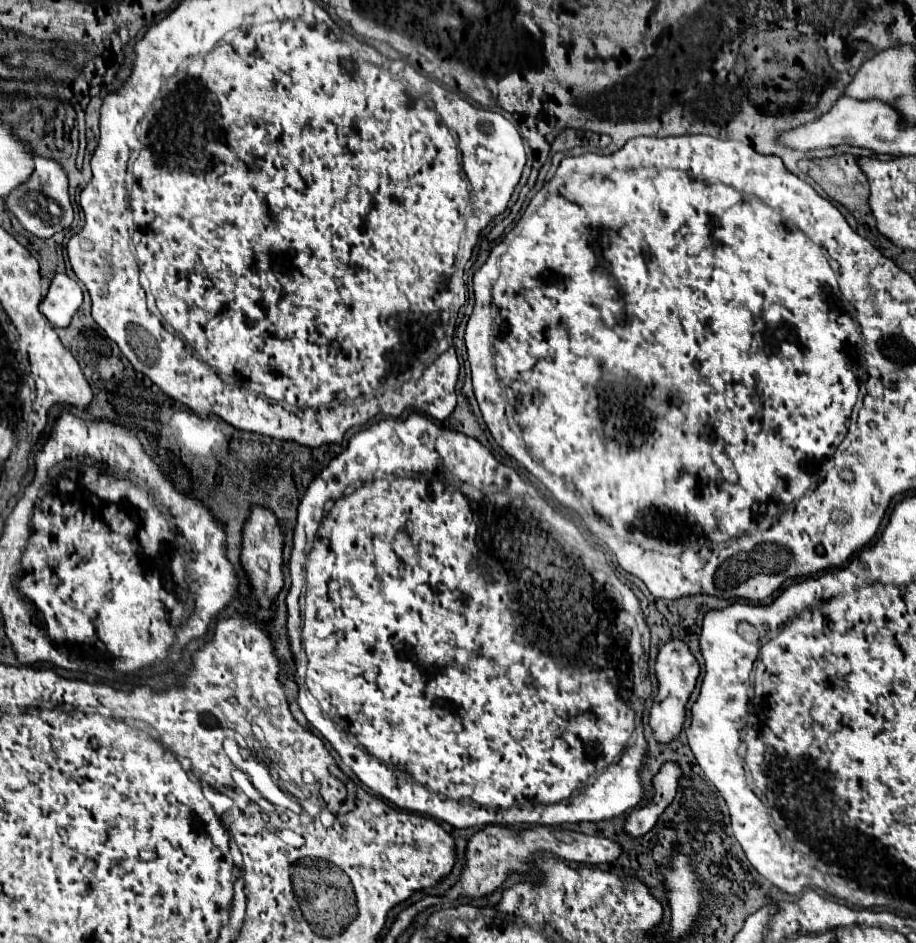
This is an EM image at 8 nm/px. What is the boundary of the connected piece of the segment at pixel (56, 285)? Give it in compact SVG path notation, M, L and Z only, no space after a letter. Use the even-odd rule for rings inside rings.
M56 275L42 301L42 313L54 327L68 327L72 315L82 305L82 289L68 275Z

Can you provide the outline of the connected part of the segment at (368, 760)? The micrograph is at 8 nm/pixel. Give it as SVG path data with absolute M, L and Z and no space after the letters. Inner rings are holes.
M412 413L406 421L400 421L400 419L380 421L360 431L348 443L348 447L326 467L326 471L322 471L310 483L298 511L294 551L290 557L292 586L286 597L288 637L296 657L296 683L300 689L298 703L306 719L310 721L310 725L316 731L320 731L322 737L338 751L338 755L354 771L354 775L366 787L370 787L376 795L388 799L400 809L406 809L412 813L426 813L434 819L440 819L460 829L478 827L478 825L502 825L502 823L554 827L562 823L612 819L636 807L640 799L644 797L644 789L640 785L638 773L642 767L646 741L644 741L642 729L638 727L636 717L638 717L638 709L644 707L644 693L646 697L650 695L648 665L646 665L648 659L642 657L644 655L642 633L638 631L632 615L624 611L628 608L640 607L639 600L625 583L616 579L612 569L602 561L602 557L598 553L594 555L594 549L584 541L584 537L580 535L580 531L574 527L572 521L552 511L550 505L542 497L538 497L534 487L528 487L524 483L524 489L516 491L516 485L510 487L510 483L522 485L516 473L510 467L504 467L502 463L498 463L492 457L492 453L486 447L482 447L476 439L466 437L464 433L458 433L452 429L442 429L436 423L432 423L428 417L418 413ZM444 471L448 471L456 481L470 483L490 497L472 499L472 511L468 511L468 499L464 499L464 495L436 499L432 491L432 481L428 481L424 475L432 477L432 475L442 475ZM356 483L364 483L364 485L354 489L350 495L344 495L346 487ZM330 499L334 501L334 505L328 509L324 517L324 509ZM516 499L524 499L524 507L528 507L528 511L520 511L520 507L516 507ZM313 540L314 547L306 559L306 543L313 543ZM575 541L580 543L580 553L584 557L576 549L566 547L566 543L575 543ZM305 583L306 609L304 609L303 640L301 635L303 619L298 599ZM530 587L536 589L534 591L536 597L530 595Z

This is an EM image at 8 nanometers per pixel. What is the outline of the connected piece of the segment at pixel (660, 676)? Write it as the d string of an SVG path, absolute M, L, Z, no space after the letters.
M672 639L660 649L660 653L656 657L656 665L654 665L654 675L658 679L658 693L652 701L648 723L652 727L652 735L654 735L656 743L668 745L680 735L680 731L686 723L686 703L690 699L690 693L696 687L700 667L698 667L694 655L690 653L690 649L682 641Z

